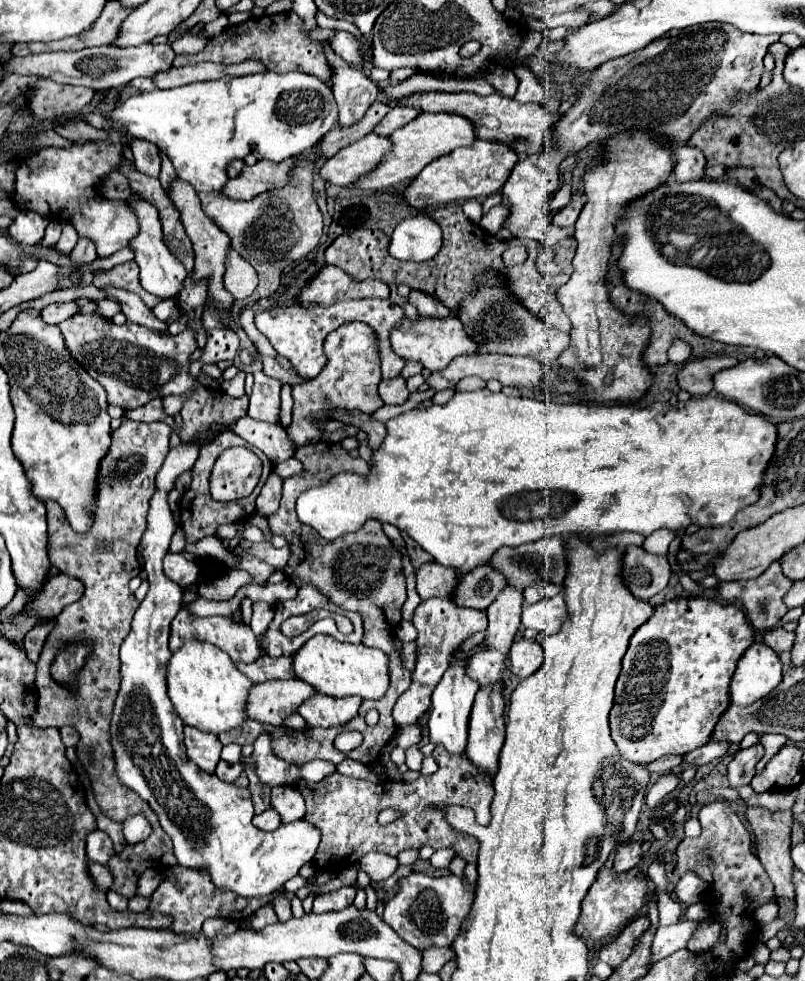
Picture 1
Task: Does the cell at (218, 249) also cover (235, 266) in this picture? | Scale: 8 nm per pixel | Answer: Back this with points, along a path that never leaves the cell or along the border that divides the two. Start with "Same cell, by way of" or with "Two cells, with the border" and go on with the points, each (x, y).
Two cells, with the border (233, 249), (232, 251), (229, 251), (228, 259), (226, 260), (224, 286), (225, 289), (228, 290), (230, 294), (232, 294), (235, 300)

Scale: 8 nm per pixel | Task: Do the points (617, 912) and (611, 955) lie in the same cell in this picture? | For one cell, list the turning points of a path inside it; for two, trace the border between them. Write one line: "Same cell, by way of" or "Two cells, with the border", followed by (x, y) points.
Two cells, with the border (597, 947), (609, 942), (609, 939), (614, 939), (619, 934), (619, 931), (625, 925), (628, 925), (628, 922), (637, 917)

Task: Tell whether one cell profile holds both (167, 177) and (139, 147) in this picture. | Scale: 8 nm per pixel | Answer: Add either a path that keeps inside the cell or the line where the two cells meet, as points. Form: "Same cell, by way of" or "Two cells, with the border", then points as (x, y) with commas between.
Two cells, with the border (159, 149), (158, 154), (161, 160), (161, 170), (159, 173), (159, 177)

